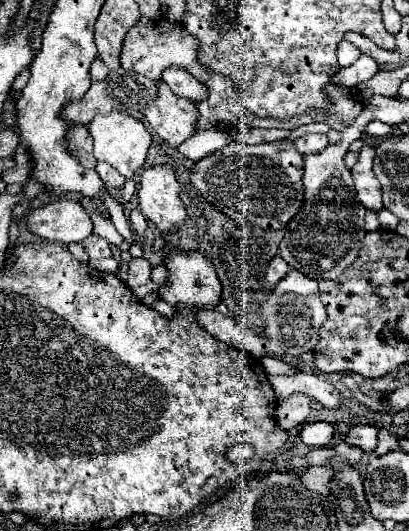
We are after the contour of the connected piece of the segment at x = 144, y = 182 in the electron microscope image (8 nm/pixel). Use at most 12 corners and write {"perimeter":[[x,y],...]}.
{"perimeter":[[168,166],[140,174],[142,214],[162,234],[186,220],[180,184]]}

